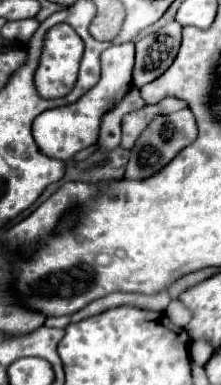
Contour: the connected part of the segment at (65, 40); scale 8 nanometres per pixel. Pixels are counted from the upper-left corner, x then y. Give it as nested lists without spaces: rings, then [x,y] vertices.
[[[60,23],[58,27],[52,27],[46,33],[46,43],[42,47],[38,71],[34,73],[34,83],[36,83],[38,95],[42,95],[44,99],[54,99],[54,97],[68,95],[74,89],[80,61],[82,61],[82,39],[76,35],[76,31],[66,23]]]

